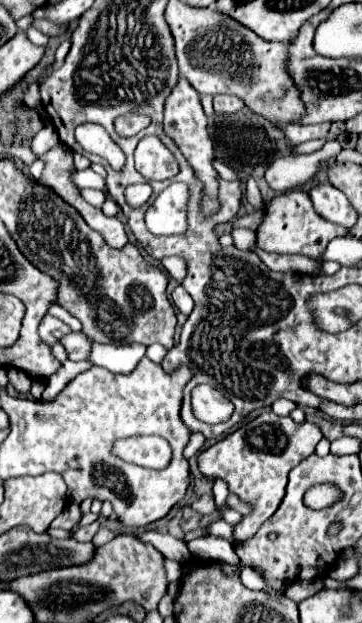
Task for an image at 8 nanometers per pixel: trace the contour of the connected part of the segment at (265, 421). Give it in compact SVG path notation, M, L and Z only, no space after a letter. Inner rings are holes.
M266 410L256 420L240 426L224 440L198 454L198 470L202 476L212 482L224 480L228 484L228 490L250 506L250 514L242 516L242 520L232 526L236 540L250 538L258 526L276 512L278 504L284 498L288 472L300 460L314 454L314 448L320 440L322 432L316 424L296 424L288 416L276 416L272 410Z

